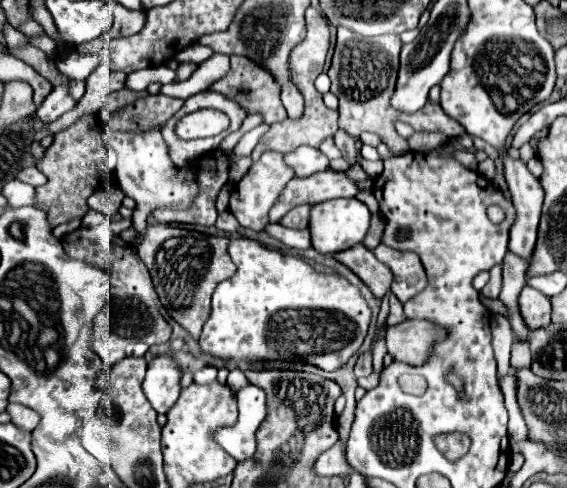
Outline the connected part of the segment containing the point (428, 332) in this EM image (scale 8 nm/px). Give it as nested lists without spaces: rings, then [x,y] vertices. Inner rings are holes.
[[[404,320],[386,328],[386,348],[396,362],[420,366],[428,358],[428,348],[442,338],[442,330],[426,320]]]

